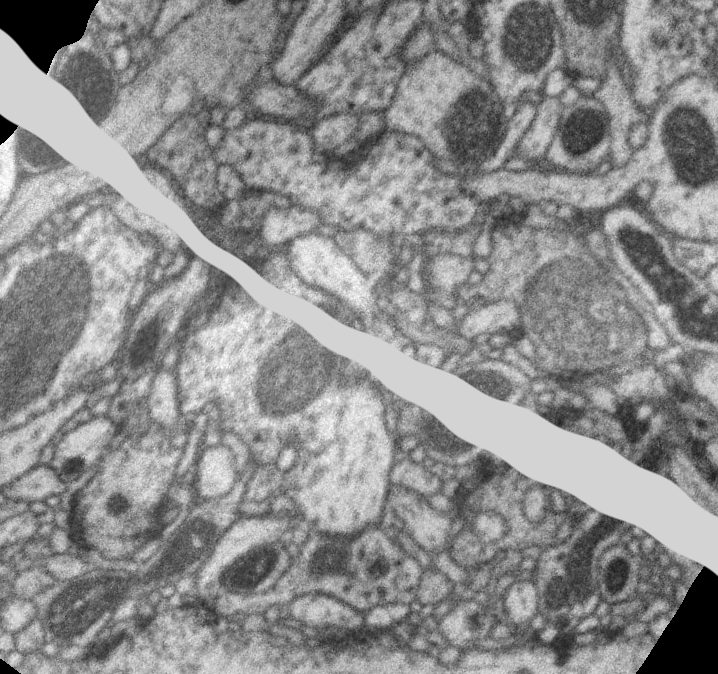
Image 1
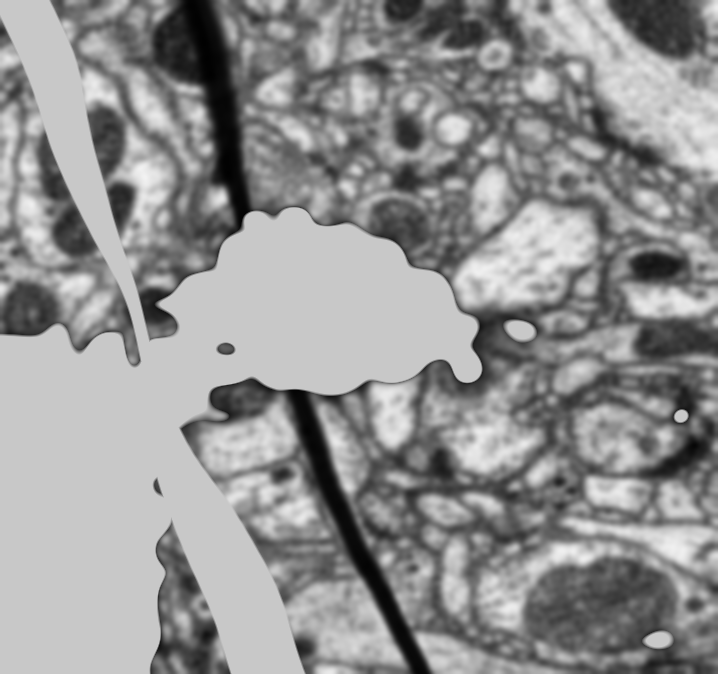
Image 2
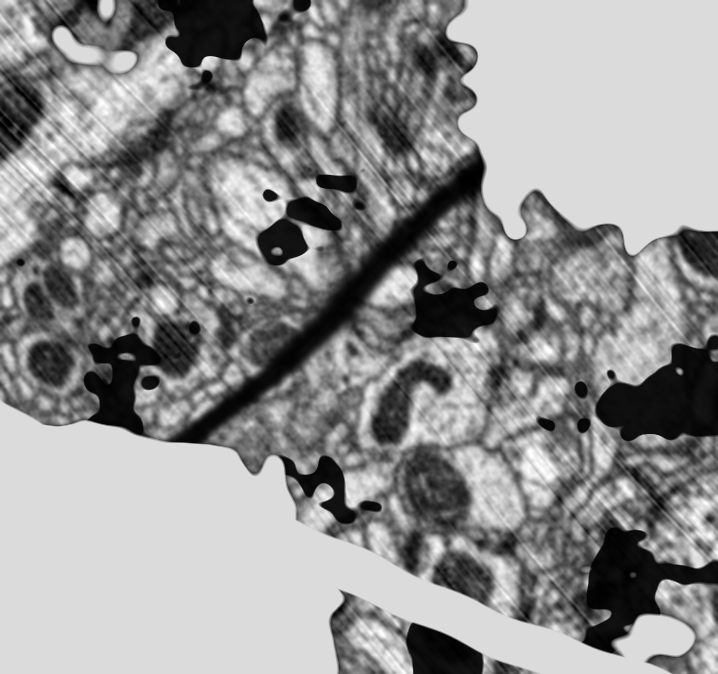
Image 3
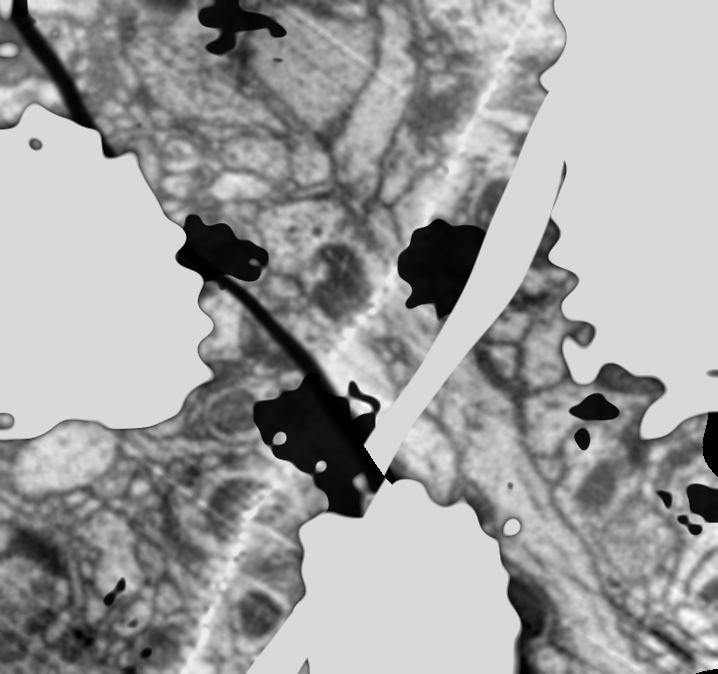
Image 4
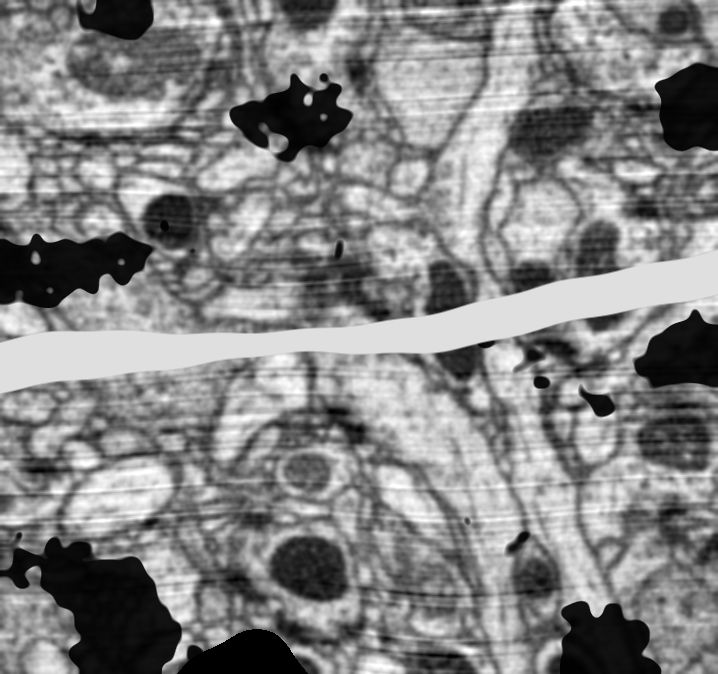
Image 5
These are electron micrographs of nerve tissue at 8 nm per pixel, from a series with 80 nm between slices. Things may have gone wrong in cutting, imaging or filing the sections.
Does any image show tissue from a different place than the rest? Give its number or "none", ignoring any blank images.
none

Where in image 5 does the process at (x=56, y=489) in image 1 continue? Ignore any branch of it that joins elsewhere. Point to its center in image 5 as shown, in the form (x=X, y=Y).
(x=95, y=171)

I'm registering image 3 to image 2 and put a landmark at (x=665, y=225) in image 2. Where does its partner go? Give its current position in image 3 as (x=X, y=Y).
(x=246, y=112)

